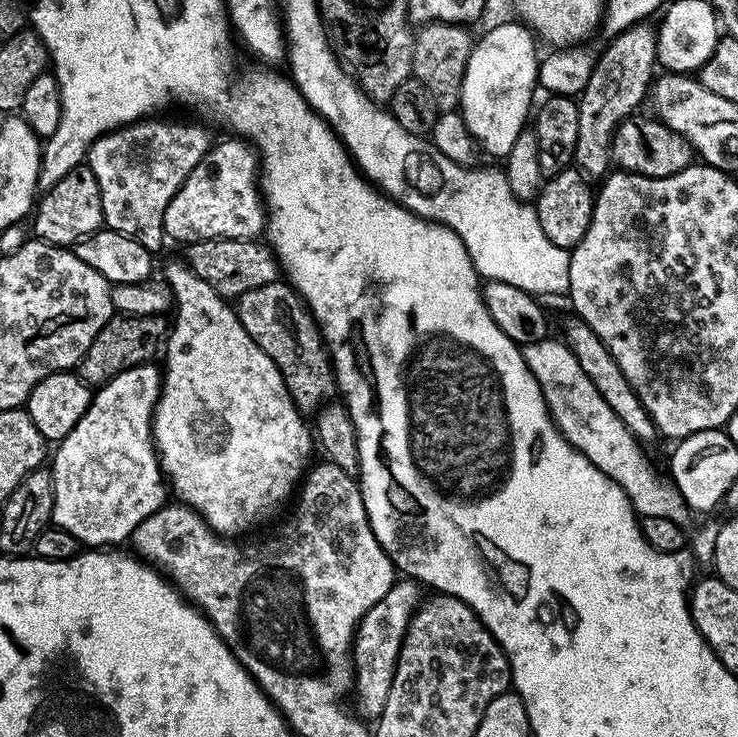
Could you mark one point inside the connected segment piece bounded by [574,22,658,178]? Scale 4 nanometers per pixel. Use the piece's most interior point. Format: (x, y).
(622, 78)

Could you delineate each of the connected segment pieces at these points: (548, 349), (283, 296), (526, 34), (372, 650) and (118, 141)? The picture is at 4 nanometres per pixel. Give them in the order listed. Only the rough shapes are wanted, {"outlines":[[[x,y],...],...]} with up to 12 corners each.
{"outlines":[[[560,338],[523,345],[556,428],[637,517],[687,521],[671,479]],[[291,284],[234,307],[301,414],[337,395],[320,326]],[[496,24],[458,95],[483,151],[507,154],[538,88],[537,37]],[[400,578],[360,620],[355,707],[379,718],[421,585]],[[145,118],[86,163],[104,224],[149,250],[170,198],[208,153],[200,124]]]}

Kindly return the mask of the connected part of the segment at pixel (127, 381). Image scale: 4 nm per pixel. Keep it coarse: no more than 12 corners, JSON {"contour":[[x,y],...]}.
{"contour":[[162,372],[95,389],[50,460],[51,523],[120,546],[166,503]]}

